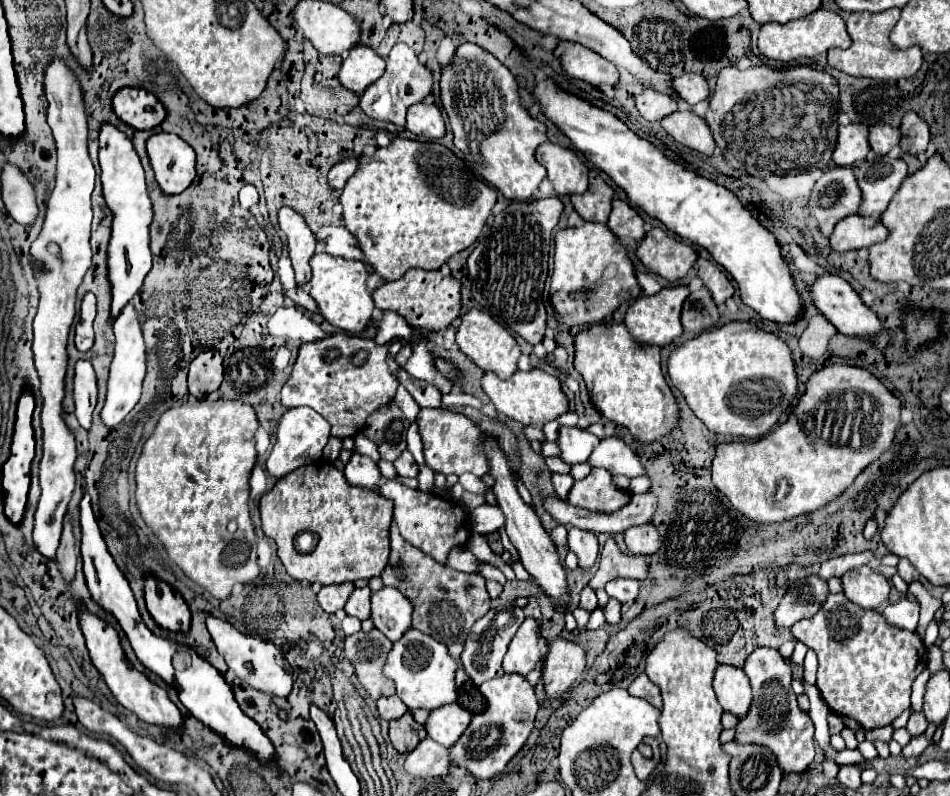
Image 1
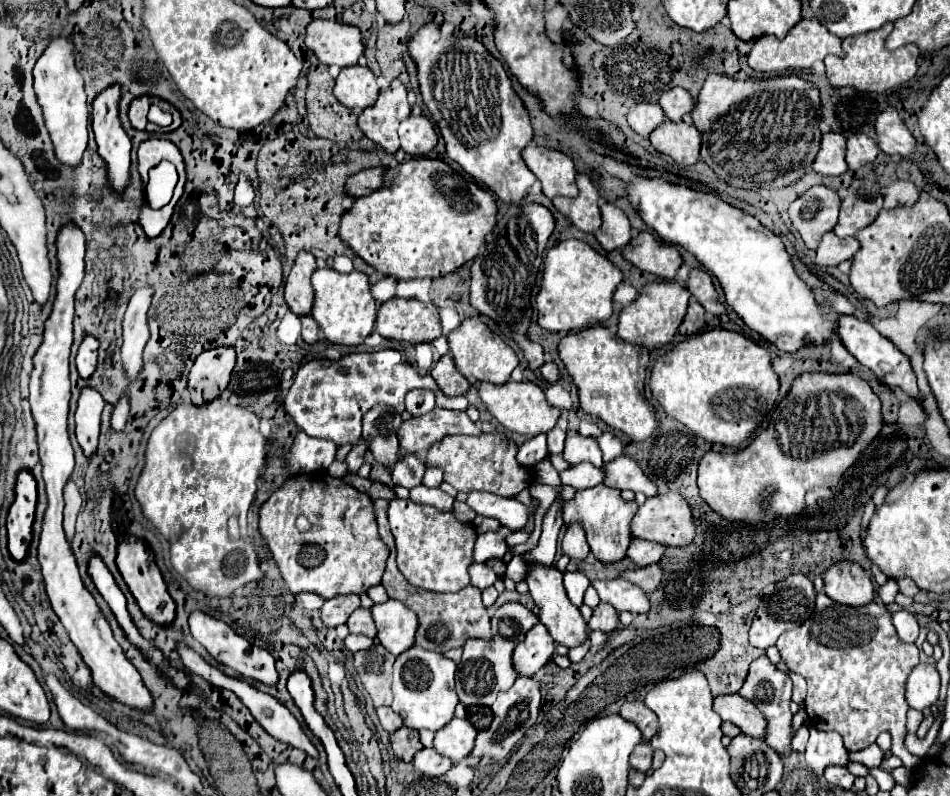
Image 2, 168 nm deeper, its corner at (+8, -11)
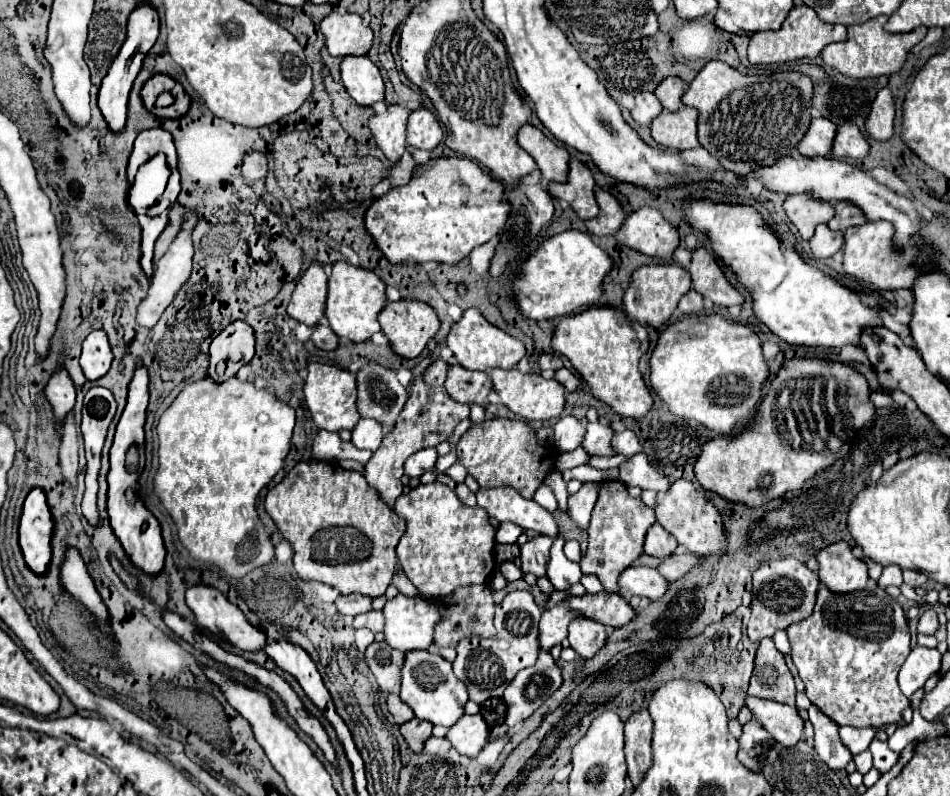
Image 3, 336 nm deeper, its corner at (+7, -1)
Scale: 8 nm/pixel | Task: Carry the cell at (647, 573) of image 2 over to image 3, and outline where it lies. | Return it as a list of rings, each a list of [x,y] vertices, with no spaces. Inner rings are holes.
[[[677,546],[673,556],[667,556],[665,560],[659,562],[657,570],[661,572],[661,576],[665,576],[665,580],[673,582],[673,580],[685,576],[697,562],[699,562],[697,556],[693,556],[685,546]]]

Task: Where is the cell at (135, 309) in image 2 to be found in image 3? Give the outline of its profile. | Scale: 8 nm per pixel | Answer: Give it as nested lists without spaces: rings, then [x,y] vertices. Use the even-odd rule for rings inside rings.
[[[187,212],[185,214],[185,222],[183,222],[183,228],[179,232],[179,236],[175,238],[175,242],[171,244],[169,252],[153,266],[153,280],[149,280],[149,288],[147,288],[147,296],[139,302],[137,306],[137,324],[141,328],[153,328],[157,324],[157,320],[161,318],[163,310],[171,304],[173,296],[183,288],[183,282],[187,280],[189,272],[191,272],[191,256],[193,256],[193,244],[191,244],[191,232],[193,232],[193,226],[197,222],[197,216],[193,212]]]

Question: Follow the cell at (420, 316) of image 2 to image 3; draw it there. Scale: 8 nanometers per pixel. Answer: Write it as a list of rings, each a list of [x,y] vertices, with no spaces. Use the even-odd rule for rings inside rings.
[[[405,298],[387,302],[381,310],[379,324],[387,334],[393,350],[407,358],[419,356],[441,326],[435,308],[425,302]]]

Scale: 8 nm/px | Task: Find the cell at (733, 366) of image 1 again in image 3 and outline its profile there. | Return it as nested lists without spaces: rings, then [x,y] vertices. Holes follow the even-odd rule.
[[[721,314],[687,316],[675,324],[669,324],[661,332],[649,364],[651,386],[657,392],[657,396],[669,406],[669,410],[685,420],[701,422],[717,434],[729,434],[733,428],[753,418],[753,412],[761,402],[763,388],[769,378],[769,366],[763,358],[759,336],[749,326],[729,322]]]

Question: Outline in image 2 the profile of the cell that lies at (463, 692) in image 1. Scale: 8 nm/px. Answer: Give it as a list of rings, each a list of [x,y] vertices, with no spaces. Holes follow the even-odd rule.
[[[470,706],[467,708],[467,719],[478,731],[485,730],[490,727],[493,713],[488,706]]]

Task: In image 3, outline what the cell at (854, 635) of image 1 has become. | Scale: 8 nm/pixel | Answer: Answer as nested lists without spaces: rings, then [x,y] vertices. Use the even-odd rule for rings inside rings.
[[[821,584],[813,614],[797,624],[791,624],[785,632],[791,644],[791,658],[805,682],[807,698],[813,706],[825,712],[825,716],[835,720],[839,726],[847,724],[853,728],[879,728],[887,724],[899,726],[903,722],[903,710],[909,708],[909,700],[899,690],[897,674],[911,652],[911,636],[903,608],[885,590],[877,588],[873,592],[861,590],[835,594]]]

